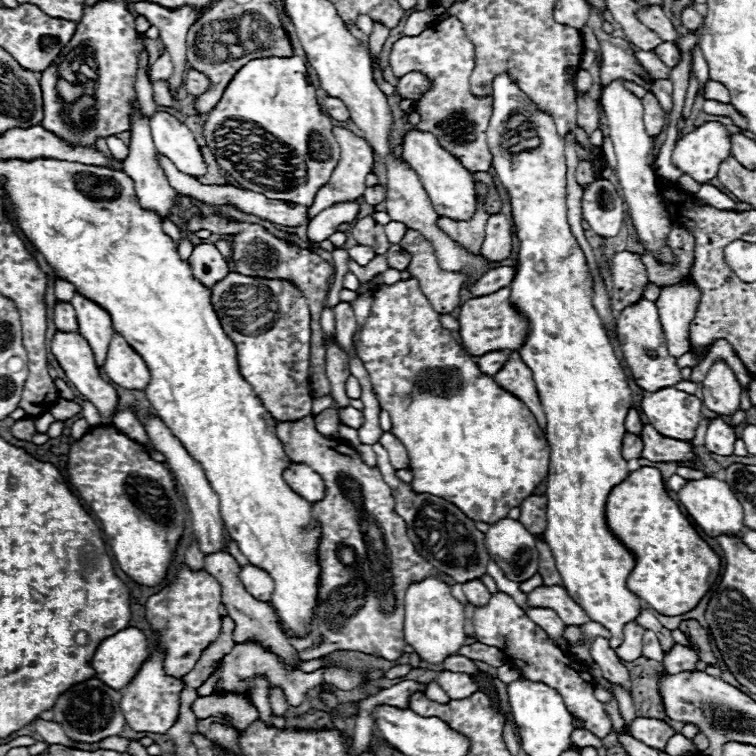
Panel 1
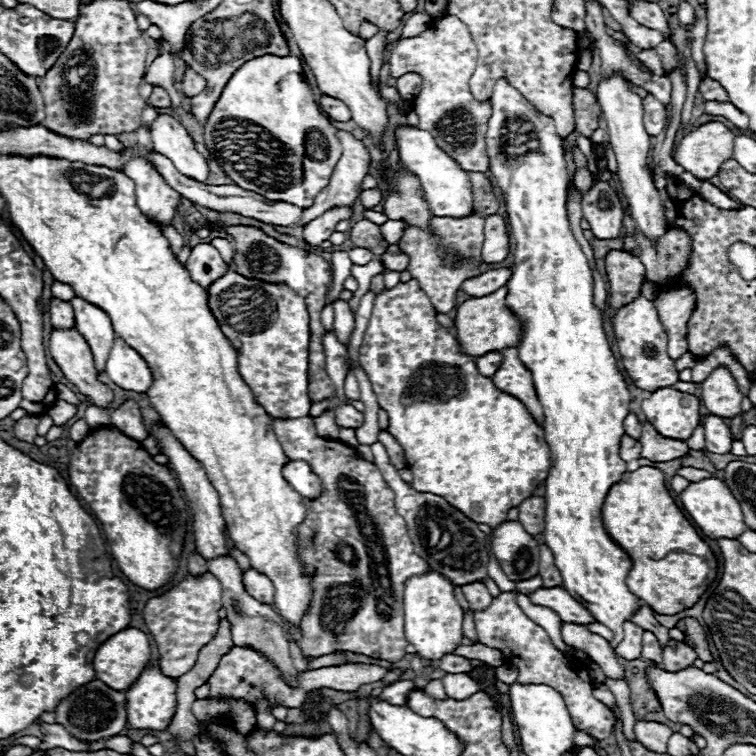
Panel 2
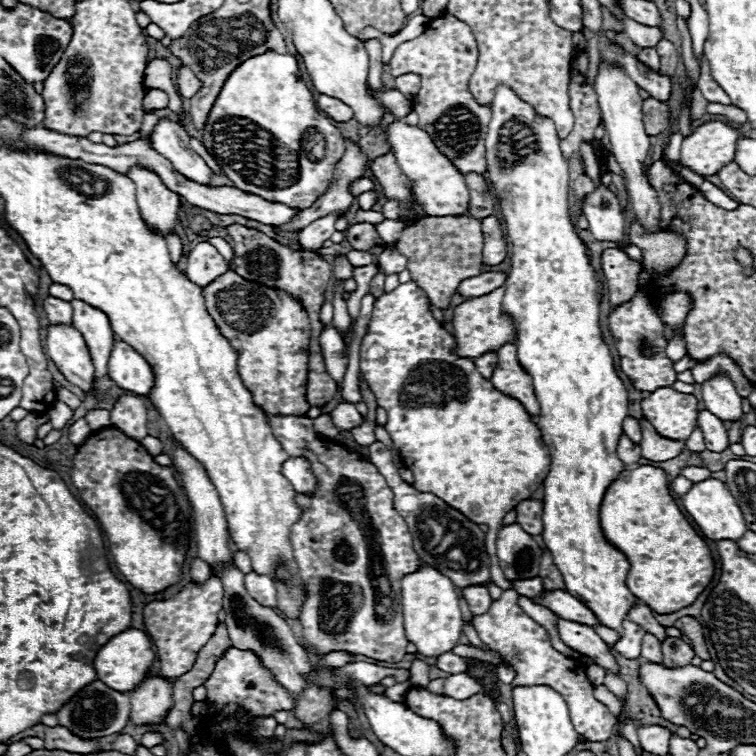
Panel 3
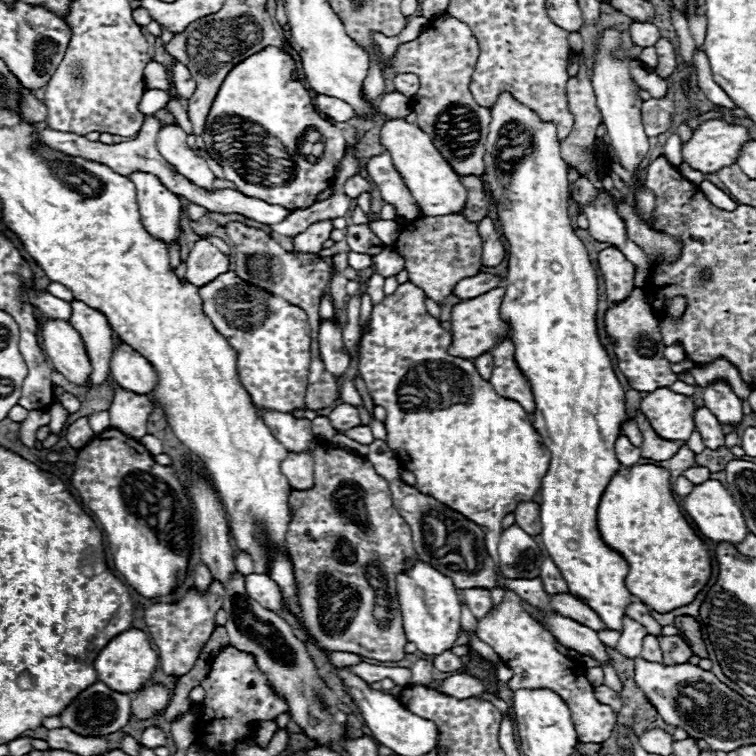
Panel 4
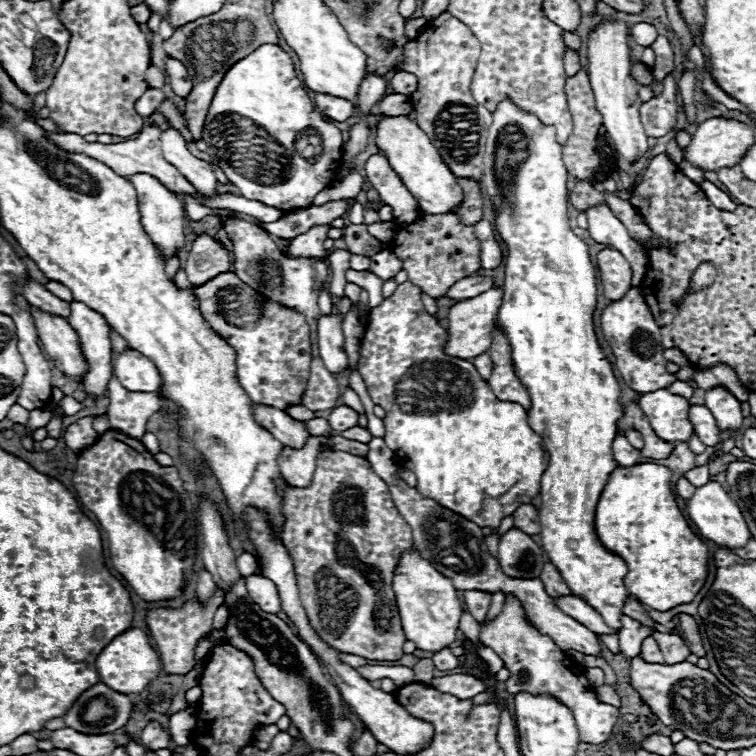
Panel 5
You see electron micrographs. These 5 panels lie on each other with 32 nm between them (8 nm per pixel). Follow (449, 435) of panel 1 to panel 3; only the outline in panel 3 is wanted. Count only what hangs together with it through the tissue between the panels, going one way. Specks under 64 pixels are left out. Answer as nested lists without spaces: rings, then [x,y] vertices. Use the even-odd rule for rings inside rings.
[[[410,280],[374,302],[374,312],[360,346],[360,372],[370,392],[376,396],[376,404],[388,412],[386,430],[394,448],[400,452],[404,468],[414,474],[412,486],[418,492],[434,494],[448,506],[464,512],[468,520],[490,528],[491,542],[492,538],[495,542],[492,544],[485,537],[485,546],[492,558],[492,578],[506,590],[510,588],[510,582],[498,566],[496,532],[500,530],[502,518],[522,500],[530,500],[540,488],[548,474],[550,452],[524,406],[518,400],[496,392],[492,382],[478,374],[474,362],[452,354],[452,348],[454,336],[430,314],[428,296]]]

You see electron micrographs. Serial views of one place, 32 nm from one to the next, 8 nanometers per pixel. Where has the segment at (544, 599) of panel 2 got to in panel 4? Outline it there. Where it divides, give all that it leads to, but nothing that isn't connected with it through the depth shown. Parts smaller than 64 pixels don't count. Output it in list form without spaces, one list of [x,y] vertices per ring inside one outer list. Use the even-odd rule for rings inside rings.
[[[556,594],[550,596],[550,604],[554,610],[558,610],[562,616],[572,618],[592,630],[608,630],[606,624],[600,620],[600,616],[596,616],[596,612],[592,612],[592,608],[588,608],[588,604],[584,604],[580,598],[572,596],[572,594]]]

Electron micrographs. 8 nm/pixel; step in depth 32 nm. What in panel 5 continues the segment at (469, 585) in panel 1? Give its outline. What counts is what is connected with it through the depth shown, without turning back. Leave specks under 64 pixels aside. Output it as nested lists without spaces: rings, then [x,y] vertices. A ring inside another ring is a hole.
[[[466,590],[464,592],[464,602],[468,606],[468,612],[474,616],[476,622],[482,622],[486,618],[486,612],[490,608],[492,594],[480,592],[480,590]]]

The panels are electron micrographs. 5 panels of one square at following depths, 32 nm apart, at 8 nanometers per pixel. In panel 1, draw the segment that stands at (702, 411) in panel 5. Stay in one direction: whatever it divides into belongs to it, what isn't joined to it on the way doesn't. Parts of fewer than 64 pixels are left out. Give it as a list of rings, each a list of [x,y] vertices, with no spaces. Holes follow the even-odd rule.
[[[710,418],[706,430],[706,448],[714,454],[728,456],[734,450],[734,442],[736,442],[734,430],[722,418]]]

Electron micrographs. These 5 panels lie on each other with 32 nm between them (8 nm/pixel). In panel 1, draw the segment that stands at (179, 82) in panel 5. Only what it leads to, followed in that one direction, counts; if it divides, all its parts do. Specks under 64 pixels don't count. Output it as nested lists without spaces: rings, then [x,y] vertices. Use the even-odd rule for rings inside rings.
[[[196,70],[188,72],[188,76],[186,76],[186,80],[184,80],[184,88],[186,88],[186,92],[192,94],[192,96],[198,96],[198,94],[206,92],[208,86],[210,86],[210,80],[208,80],[204,74],[196,72]]]

